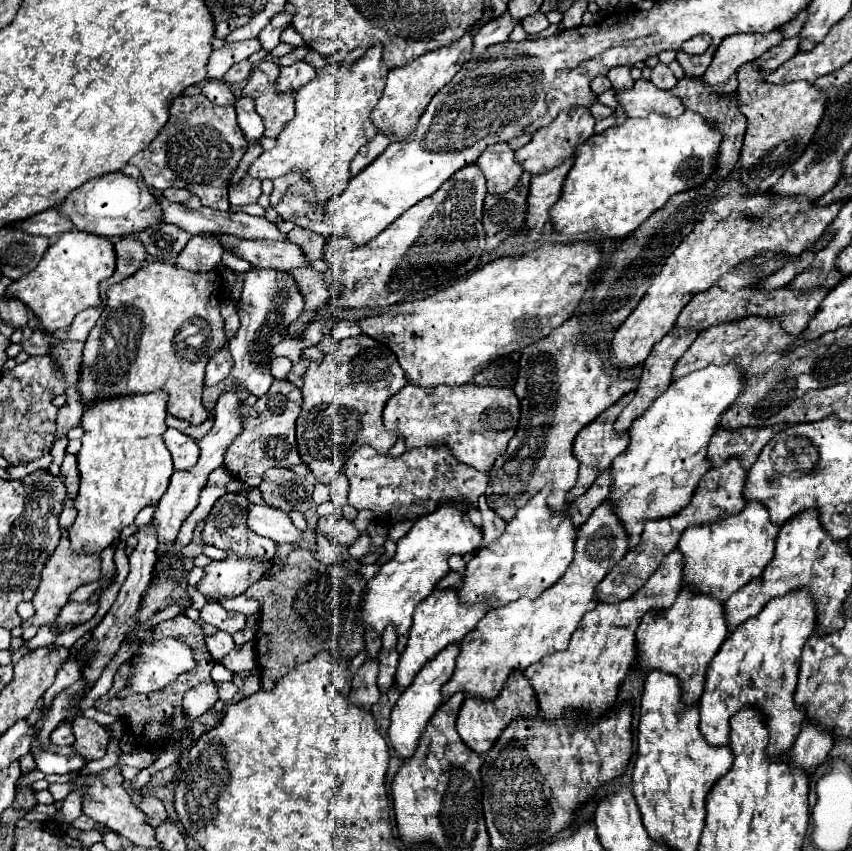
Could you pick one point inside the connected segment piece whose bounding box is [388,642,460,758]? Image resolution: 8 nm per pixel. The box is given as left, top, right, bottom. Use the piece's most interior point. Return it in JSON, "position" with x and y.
{"position":[423,697]}

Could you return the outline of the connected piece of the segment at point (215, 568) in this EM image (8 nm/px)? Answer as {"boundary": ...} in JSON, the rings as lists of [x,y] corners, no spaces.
{"boundary":[[[228,554],[224,560],[212,560],[204,568],[204,578],[198,582],[198,590],[204,598],[212,600],[218,600],[220,596],[238,596],[274,568],[276,560],[258,562],[258,558]]]}

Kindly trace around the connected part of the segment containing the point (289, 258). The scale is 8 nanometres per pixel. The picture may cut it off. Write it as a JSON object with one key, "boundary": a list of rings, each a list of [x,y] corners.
{"boundary":[[[224,234],[224,248],[234,250],[242,258],[246,258],[252,266],[264,268],[280,268],[294,270],[308,266],[308,258],[304,250],[290,240],[272,242],[272,240],[242,240],[230,234]]]}

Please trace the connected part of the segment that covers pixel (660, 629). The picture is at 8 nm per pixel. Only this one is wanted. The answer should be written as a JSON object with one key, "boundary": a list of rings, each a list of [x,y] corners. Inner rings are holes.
{"boundary":[[[686,584],[668,610],[658,610],[656,614],[652,610],[642,618],[636,634],[638,662],[646,672],[658,668],[666,674],[678,676],[684,702],[694,704],[702,694],[706,670],[728,634],[724,604],[706,592],[694,592],[694,586]]]}

